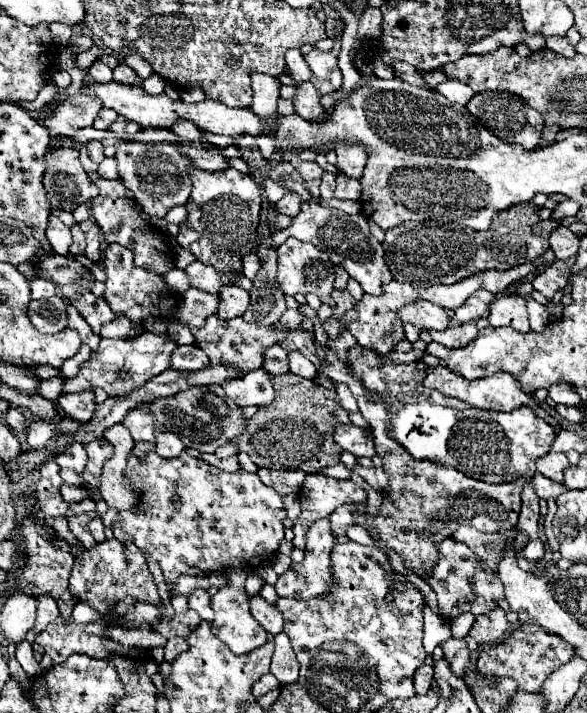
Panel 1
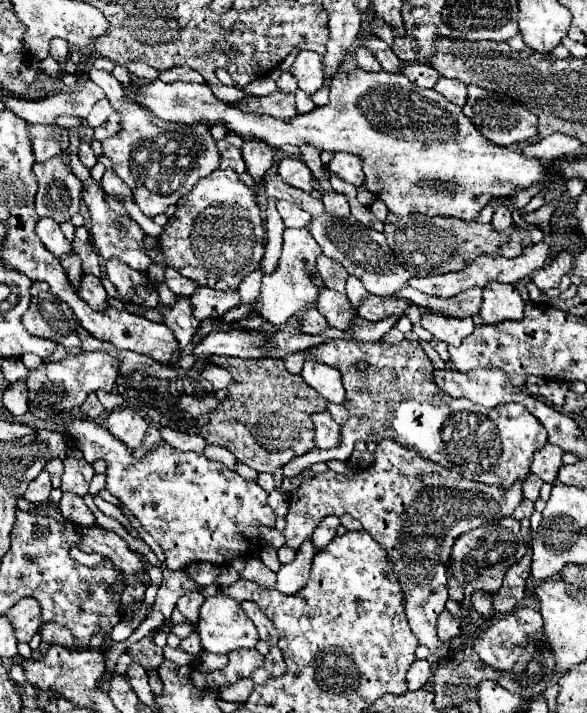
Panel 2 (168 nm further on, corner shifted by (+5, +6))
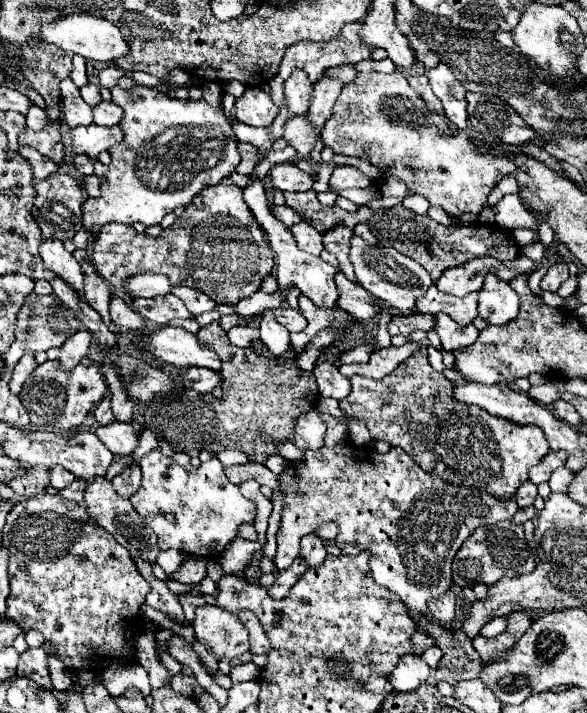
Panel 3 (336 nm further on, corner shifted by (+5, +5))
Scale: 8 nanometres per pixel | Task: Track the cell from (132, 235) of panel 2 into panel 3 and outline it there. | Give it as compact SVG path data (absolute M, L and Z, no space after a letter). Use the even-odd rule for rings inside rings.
M32 106L32 108L28 110L28 116L26 116L26 126L30 126L32 130L38 132L38 130L50 126L50 120L48 120L48 116L46 116L46 112L44 112L42 108Z

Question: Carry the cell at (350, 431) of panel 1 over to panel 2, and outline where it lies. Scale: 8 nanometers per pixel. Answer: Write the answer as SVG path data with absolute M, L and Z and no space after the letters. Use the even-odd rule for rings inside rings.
M314 413L312 415L312 423L314 423L314 445L318 449L330 449L338 445L338 431L340 425L332 421L330 413Z

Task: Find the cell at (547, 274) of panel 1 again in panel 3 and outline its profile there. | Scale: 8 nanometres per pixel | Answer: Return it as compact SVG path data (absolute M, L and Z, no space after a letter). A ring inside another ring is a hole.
M558 262L558 264L554 264L554 266L548 268L546 276L540 282L540 288L542 290L550 290L550 292L556 292L560 288L560 284L566 282L566 280L568 280L568 264Z

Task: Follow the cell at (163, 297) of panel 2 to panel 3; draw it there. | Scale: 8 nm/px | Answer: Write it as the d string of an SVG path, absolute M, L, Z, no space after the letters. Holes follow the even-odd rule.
M167 294L154 298L136 298L132 306L145 320L167 325L172 319L193 319L185 304L175 295Z

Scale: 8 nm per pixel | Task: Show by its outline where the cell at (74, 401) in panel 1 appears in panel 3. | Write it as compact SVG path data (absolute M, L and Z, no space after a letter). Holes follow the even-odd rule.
M104 398L96 408L94 408L94 416L100 424L110 424L114 422L114 414L110 410L110 398Z

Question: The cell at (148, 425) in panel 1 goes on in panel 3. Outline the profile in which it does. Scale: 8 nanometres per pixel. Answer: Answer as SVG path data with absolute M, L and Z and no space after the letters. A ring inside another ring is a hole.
M126 422L100 426L96 430L96 436L106 444L110 452L116 452L116 454L132 454L138 446L138 434L134 432L132 424L126 424Z

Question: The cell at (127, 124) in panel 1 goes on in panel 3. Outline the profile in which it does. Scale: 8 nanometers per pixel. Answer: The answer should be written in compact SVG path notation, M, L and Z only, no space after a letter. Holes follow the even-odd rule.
M96 124L90 126L78 126L70 130L72 134L72 146L76 154L86 154L90 158L96 158L102 150L108 150L110 146L122 142L122 130L118 126L102 128Z

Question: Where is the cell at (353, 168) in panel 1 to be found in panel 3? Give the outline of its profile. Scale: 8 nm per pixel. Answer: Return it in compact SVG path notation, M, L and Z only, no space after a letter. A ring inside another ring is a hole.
M334 166L332 176L330 176L330 186L334 186L336 190L344 190L344 188L370 188L372 182L368 180L366 174L362 174L354 166Z

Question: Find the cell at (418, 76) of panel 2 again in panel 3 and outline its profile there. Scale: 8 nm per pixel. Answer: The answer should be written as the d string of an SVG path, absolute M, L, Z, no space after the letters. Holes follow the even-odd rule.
M390 58L384 60L366 60L366 62L358 62L356 64L358 72L384 72L384 74L392 74L396 70L394 62Z

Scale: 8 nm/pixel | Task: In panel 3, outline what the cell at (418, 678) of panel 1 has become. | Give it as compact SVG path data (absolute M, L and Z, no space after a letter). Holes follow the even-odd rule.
M410 654L410 656L402 656L396 670L390 674L390 682L398 692L412 692L426 682L430 672L432 668L422 660L422 656Z

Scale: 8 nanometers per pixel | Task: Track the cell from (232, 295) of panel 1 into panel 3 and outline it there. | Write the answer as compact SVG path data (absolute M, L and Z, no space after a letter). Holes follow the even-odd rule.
M178 286L178 288L172 290L172 294L176 294L176 296L186 304L186 308L190 310L192 316L198 316L198 314L202 314L202 312L210 312L210 310L214 310L214 308L218 306L210 296L206 296L206 294L200 292L200 290L194 290L194 288Z

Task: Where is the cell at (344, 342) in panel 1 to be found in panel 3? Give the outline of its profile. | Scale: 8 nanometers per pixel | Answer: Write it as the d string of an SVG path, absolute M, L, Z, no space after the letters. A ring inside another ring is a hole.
M286 308L286 310L280 310L280 312L276 310L274 314L276 314L276 318L280 318L278 322L282 322L290 332L302 332L302 330L308 326L308 322L306 322L302 310Z

